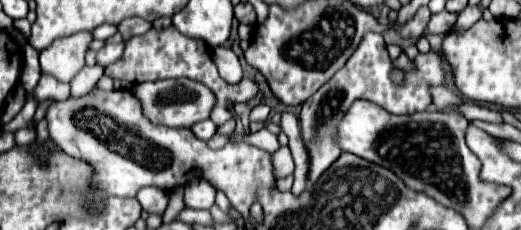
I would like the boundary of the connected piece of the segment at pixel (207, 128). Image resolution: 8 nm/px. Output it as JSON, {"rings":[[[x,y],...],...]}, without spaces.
{"rings":[[[203,120],[203,122],[197,122],[197,124],[193,124],[193,134],[197,136],[197,138],[201,138],[201,140],[209,140],[215,132],[217,132],[217,126],[211,122],[211,120]]]}

